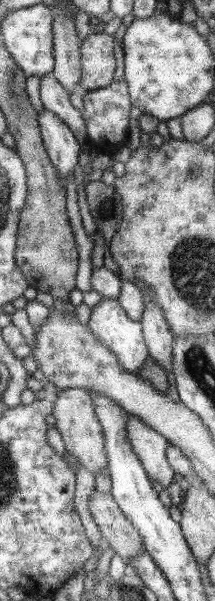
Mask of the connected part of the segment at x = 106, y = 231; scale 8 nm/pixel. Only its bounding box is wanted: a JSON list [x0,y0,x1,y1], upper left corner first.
[85,180,123,242]

